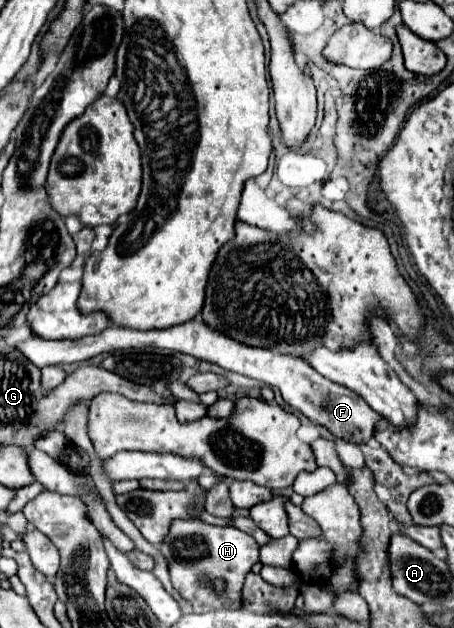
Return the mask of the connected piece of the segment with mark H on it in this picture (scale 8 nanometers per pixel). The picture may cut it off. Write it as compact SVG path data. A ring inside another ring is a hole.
M178 520L170 526L170 534L164 538L160 552L170 562L170 578L174 588L188 600L196 602L196 612L208 612L214 610L220 602L232 602L240 604L240 590L244 584L246 574L250 568L260 562L260 546L256 540L238 530L238 528L220 528L210 526L202 520ZM200 574L206 574L210 578L224 578L226 580L226 592L216 594L212 588L198 584Z

